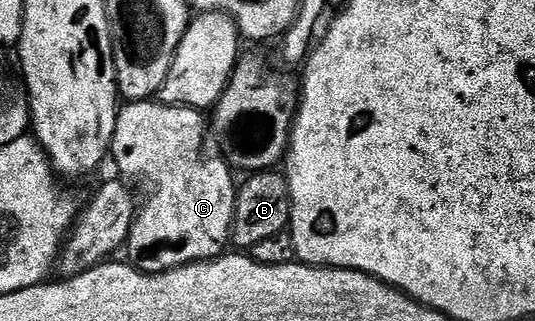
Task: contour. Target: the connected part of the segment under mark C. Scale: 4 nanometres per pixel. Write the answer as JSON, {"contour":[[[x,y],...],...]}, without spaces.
{"contour":[[[130,101],[125,104],[118,112],[118,120],[116,121],[116,133],[114,140],[110,146],[110,155],[112,163],[118,166],[117,174],[125,177],[127,180],[143,179],[150,186],[151,195],[147,197],[146,204],[137,208],[134,216],[134,224],[130,230],[130,236],[126,238],[125,254],[128,256],[129,262],[137,267],[139,271],[146,271],[150,275],[159,275],[162,271],[171,271],[177,267],[183,267],[189,263],[201,263],[204,259],[216,259],[219,255],[227,250],[228,244],[232,239],[234,229],[234,206],[238,200],[238,187],[234,183],[235,172],[229,163],[221,154],[212,152],[206,148],[206,135],[208,139],[208,119],[206,119],[201,110],[197,107],[170,107],[161,101]]]}

